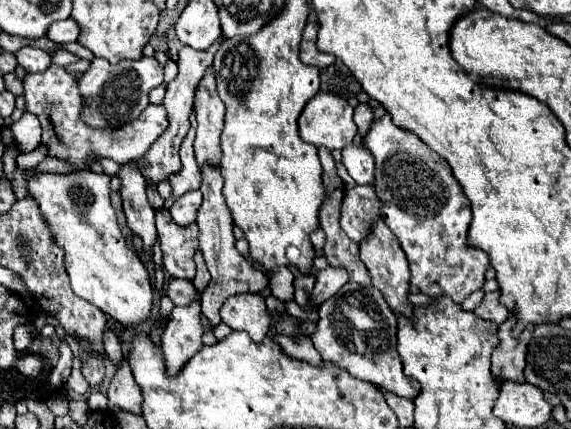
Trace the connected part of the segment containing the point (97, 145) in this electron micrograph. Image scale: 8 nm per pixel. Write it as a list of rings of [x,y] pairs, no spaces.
[[[51,64],[45,72],[25,76],[25,100],[27,112],[33,112],[41,120],[43,142],[49,146],[49,156],[65,158],[73,162],[79,170],[89,168],[89,160],[97,160],[99,156],[113,158],[115,162],[139,160],[169,126],[165,106],[149,104],[143,114],[135,122],[131,122],[131,126],[123,126],[119,134],[107,134],[107,130],[89,130],[89,126],[83,126],[79,118],[83,98],[77,90],[77,80],[55,64]]]

